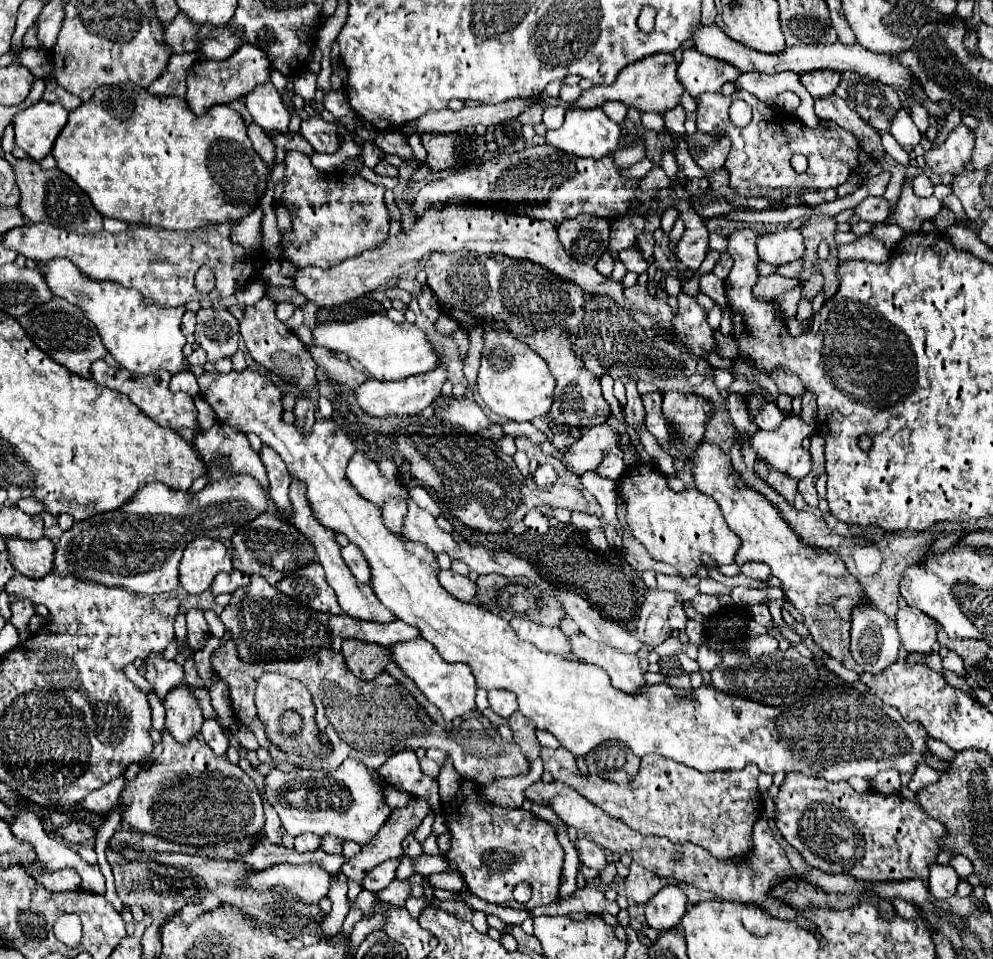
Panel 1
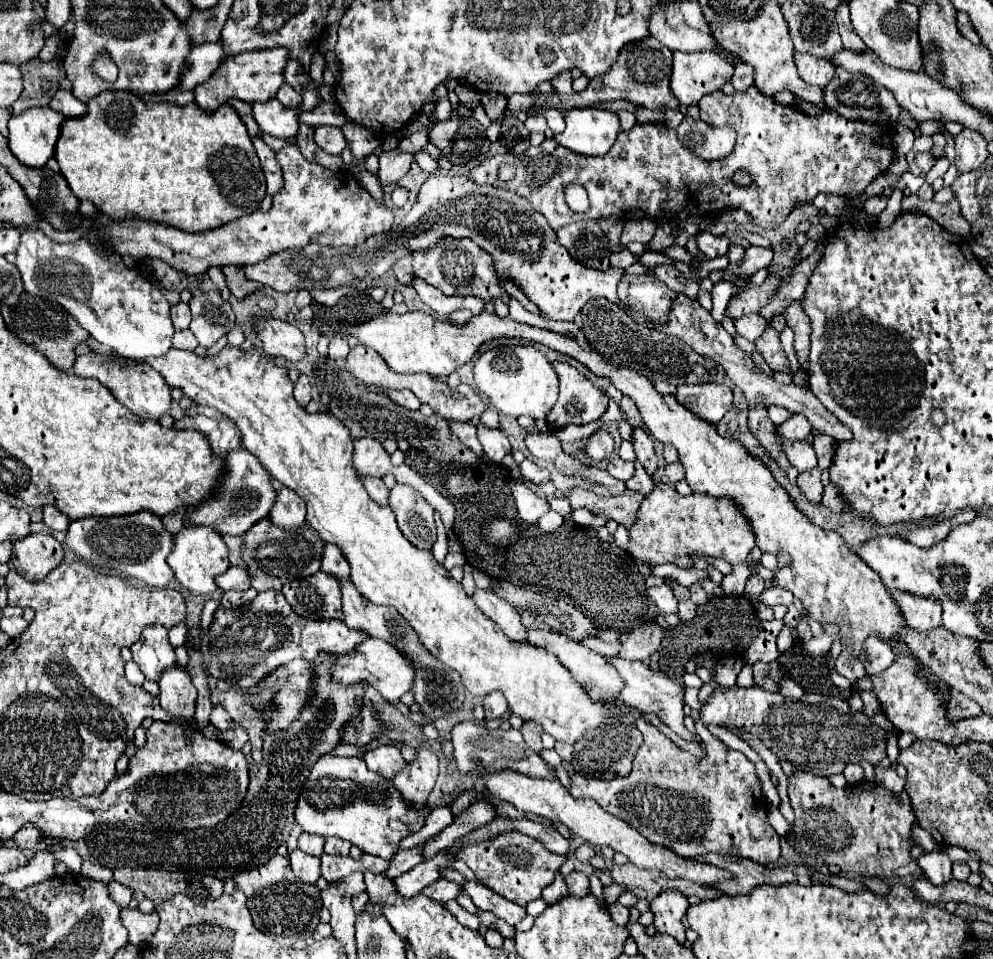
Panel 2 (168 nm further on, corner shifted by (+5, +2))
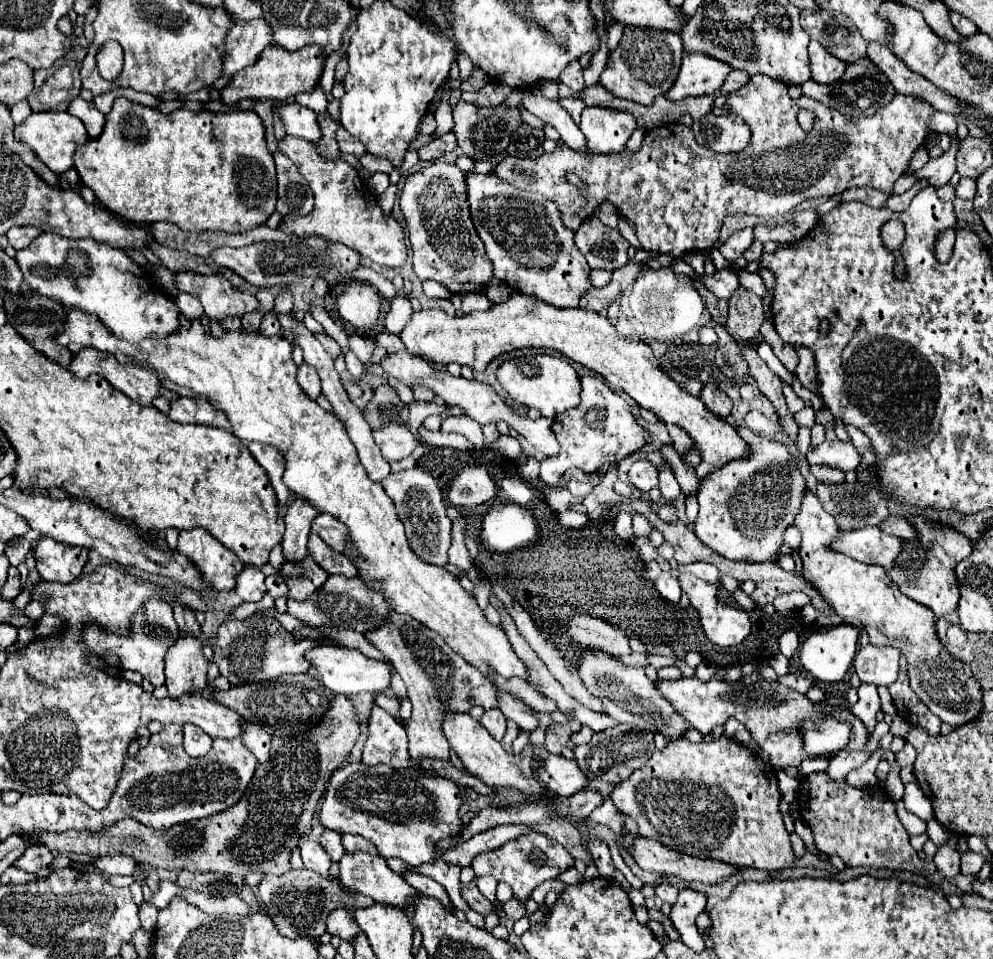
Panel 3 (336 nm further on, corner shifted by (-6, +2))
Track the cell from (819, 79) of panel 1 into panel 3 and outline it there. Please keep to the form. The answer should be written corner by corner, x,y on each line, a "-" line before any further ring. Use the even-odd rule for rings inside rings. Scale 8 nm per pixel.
810,41
810,63
812,63
812,79
816,83
828,85
842,77
846,63
836,59
832,53
828,53
818,41

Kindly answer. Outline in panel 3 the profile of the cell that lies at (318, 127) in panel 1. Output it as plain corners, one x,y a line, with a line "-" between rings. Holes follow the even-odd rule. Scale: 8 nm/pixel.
338,129
336,139
338,139
338,145
340,145
340,151
342,151
342,153
350,153
350,155
354,155
354,157
366,155
364,145
360,145
360,141
356,141
356,137
348,135
346,129

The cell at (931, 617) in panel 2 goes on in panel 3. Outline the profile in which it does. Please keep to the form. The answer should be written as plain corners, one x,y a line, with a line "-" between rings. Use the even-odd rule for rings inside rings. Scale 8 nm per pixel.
910,515
908,521
916,525
920,541
916,541
916,545
912,545
912,541
904,541
904,549
900,551
900,557
896,557
896,565
892,573
888,573
888,577
906,597
932,609
936,617
942,617
958,607
960,591
954,569
962,559
972,553
972,541
966,539
960,531
956,531
952,525
942,521
934,521
920,515

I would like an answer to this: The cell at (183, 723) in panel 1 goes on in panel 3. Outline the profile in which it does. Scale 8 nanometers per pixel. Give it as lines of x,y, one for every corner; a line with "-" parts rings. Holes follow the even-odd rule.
182,637
166,653
166,689
170,697
186,691
204,691
208,661
196,637

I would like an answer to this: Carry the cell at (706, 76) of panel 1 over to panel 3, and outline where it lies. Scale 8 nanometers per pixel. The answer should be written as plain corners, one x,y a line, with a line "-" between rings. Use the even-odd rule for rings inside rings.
686,53
682,57
680,73
672,85
672,89
666,93
668,99
678,101
684,97
698,97
708,93
718,93
724,85
726,75
732,69
702,53

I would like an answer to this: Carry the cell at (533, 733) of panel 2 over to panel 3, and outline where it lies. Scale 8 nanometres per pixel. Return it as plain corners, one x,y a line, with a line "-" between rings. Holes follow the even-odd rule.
568,721
566,725
562,725
562,727
554,729
554,731
550,729
550,731
546,731
546,743
544,743
544,747
546,747
550,753
560,755
562,749
566,747
566,743
570,741
572,733
578,733
580,729
582,729
582,723
580,723
580,721

